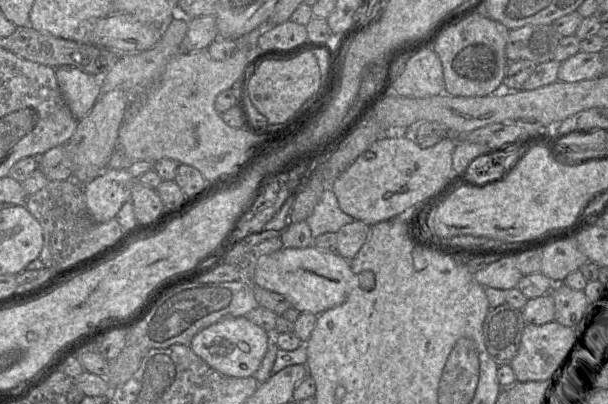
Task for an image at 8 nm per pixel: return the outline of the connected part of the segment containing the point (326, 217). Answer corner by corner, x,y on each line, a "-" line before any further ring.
333,190
324,191
312,214
306,219
313,239
327,232
337,233
343,226
355,221
341,210

